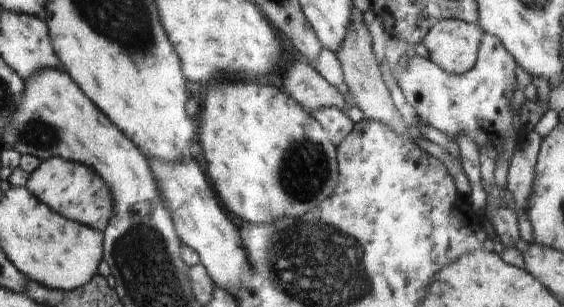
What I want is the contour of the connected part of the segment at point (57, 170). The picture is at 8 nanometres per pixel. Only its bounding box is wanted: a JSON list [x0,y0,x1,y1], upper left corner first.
[25,157,115,232]

